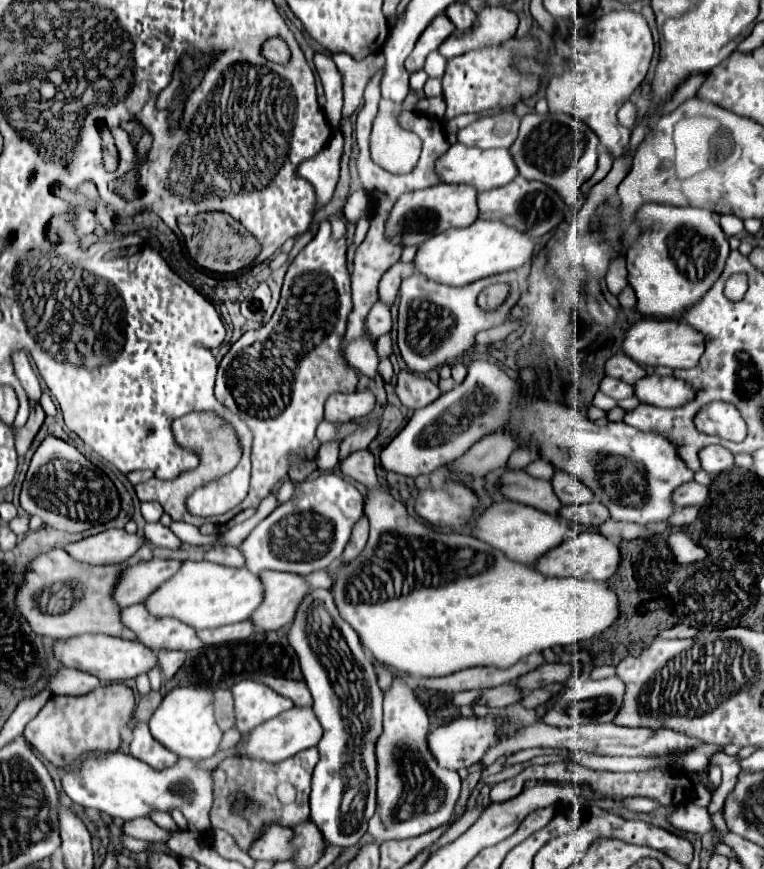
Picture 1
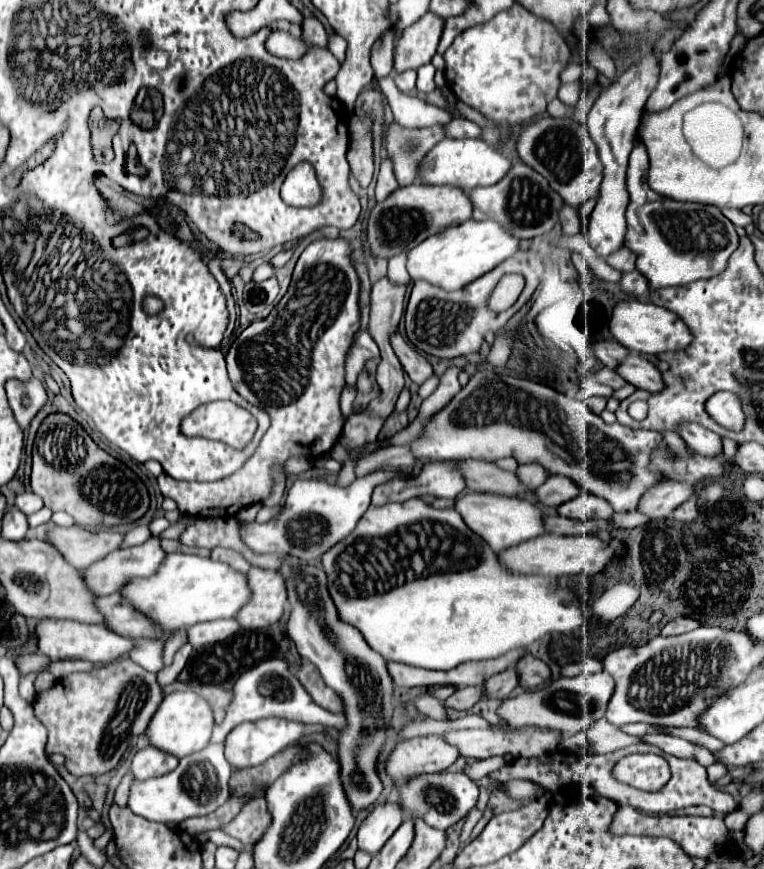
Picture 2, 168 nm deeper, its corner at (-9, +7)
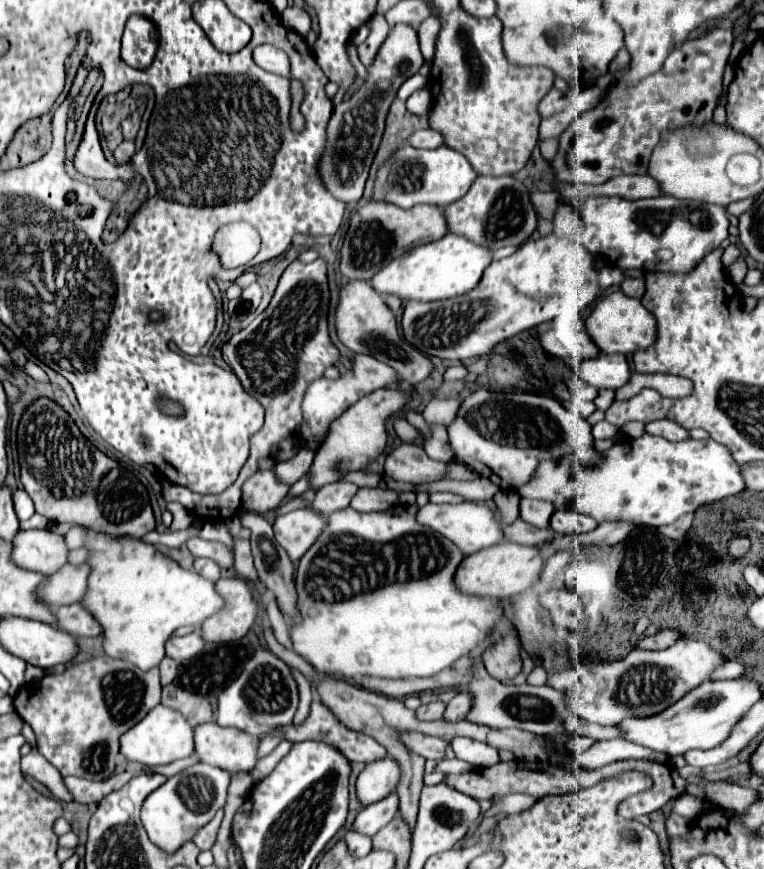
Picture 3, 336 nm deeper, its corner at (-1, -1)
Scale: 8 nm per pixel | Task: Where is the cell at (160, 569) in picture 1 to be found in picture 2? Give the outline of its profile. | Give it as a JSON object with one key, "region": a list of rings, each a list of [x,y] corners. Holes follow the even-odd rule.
{"region":[[[149,537],[143,545],[117,549],[113,555],[101,559],[101,563],[93,563],[93,567],[87,567],[83,571],[85,581],[89,583],[89,589],[93,589],[95,595],[113,595],[119,593],[127,583],[131,583],[135,577],[151,577],[157,573],[161,563],[165,561],[167,553],[161,549],[161,543],[157,537]]]}

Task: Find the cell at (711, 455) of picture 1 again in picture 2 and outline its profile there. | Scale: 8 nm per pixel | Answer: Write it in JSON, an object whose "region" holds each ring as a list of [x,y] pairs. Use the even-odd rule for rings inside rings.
{"region":[[[689,423],[679,429],[679,435],[689,445],[691,451],[695,451],[703,457],[721,457],[723,455],[723,439],[717,433],[705,429],[701,425]]]}

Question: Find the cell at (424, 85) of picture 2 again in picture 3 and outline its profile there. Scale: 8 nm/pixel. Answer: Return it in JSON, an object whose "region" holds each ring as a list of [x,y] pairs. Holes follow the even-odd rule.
{"region":[[[427,89],[415,91],[409,99],[407,99],[407,109],[413,115],[427,115],[431,111],[431,93]]]}

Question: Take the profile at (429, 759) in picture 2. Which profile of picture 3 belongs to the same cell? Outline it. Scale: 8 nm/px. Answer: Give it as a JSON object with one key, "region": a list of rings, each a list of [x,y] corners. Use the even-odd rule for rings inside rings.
{"region":[[[391,757],[369,763],[357,777],[357,789],[355,789],[357,801],[361,805],[371,805],[383,799],[397,787],[399,775],[401,775],[401,769],[397,761],[393,761]]]}

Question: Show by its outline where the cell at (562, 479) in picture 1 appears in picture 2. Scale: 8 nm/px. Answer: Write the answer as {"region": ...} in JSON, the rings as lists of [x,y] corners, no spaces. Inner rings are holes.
{"region":[[[563,475],[547,477],[547,481],[541,487],[537,487],[537,491],[535,491],[537,499],[549,507],[559,507],[561,503],[575,499],[581,493],[583,493],[583,489],[573,485],[573,479],[563,477]]]}

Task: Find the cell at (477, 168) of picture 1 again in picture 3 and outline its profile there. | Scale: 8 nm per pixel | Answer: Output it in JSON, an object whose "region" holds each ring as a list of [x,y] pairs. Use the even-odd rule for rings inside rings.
{"region":[[[399,147],[377,171],[375,185],[373,185],[373,201],[385,201],[393,203],[403,209],[411,209],[413,205],[427,203],[427,205],[437,205],[437,207],[447,207],[449,203],[461,199],[473,179],[475,171],[469,165],[469,161],[449,149],[449,147],[437,147],[437,149],[415,149],[415,147]]]}

